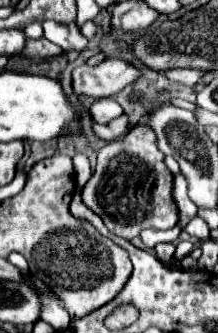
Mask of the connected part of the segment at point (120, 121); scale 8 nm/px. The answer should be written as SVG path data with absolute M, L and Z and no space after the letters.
M122 115L122 117L118 117L118 119L114 119L114 121L106 123L106 125L94 123L94 133L96 133L100 139L104 139L104 141L114 141L114 139L118 139L120 135L124 135L130 127L132 127L132 125L130 125L128 115Z

